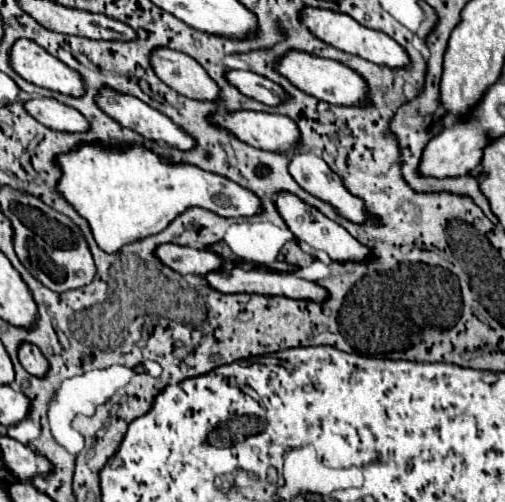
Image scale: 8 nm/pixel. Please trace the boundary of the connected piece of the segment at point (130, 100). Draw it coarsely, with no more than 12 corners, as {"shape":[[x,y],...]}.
{"shape":[[100,88],[112,120],[148,140],[194,146],[170,118],[134,96]]}

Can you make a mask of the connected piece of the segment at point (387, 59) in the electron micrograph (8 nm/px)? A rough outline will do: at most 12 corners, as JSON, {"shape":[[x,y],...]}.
{"shape":[[302,8],[318,40],[380,66],[404,66],[408,54],[384,32],[342,12]]}

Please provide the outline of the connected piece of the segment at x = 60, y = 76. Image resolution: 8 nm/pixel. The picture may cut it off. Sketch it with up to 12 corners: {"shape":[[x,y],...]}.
{"shape":[[16,40],[10,66],[24,80],[82,96],[78,72],[32,40]]}

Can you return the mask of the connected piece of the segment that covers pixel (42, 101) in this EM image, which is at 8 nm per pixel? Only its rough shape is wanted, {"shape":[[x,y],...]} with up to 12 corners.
{"shape":[[30,98],[26,112],[52,130],[88,130],[78,110],[54,98]]}

